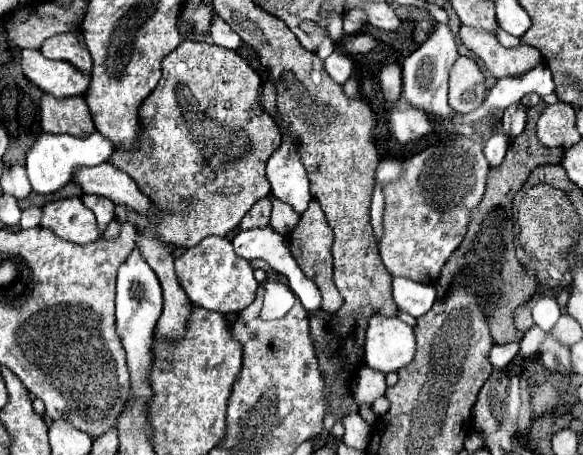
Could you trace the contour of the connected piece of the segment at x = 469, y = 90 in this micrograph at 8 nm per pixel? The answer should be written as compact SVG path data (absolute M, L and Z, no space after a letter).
M458 56L450 70L450 106L456 112L472 112L486 98L484 76L472 58Z

